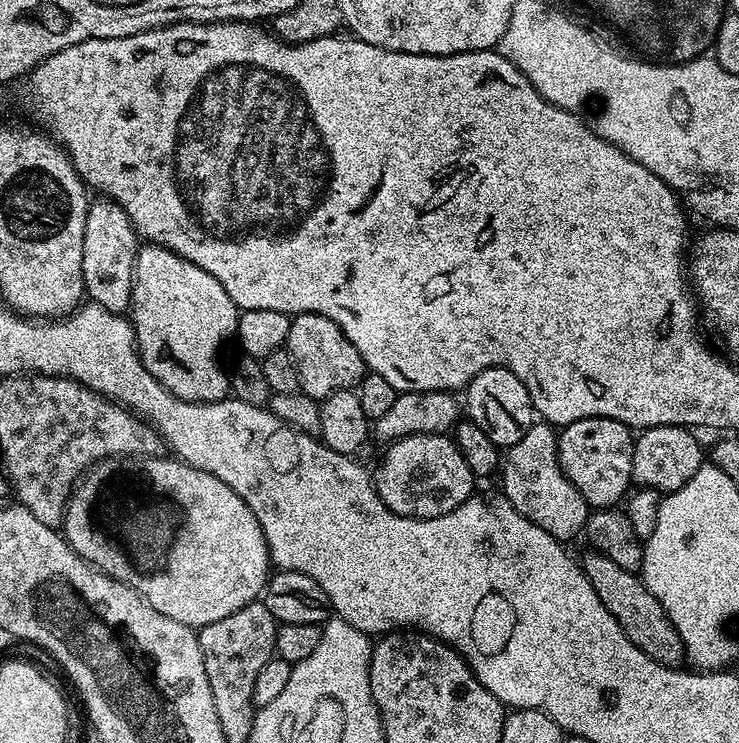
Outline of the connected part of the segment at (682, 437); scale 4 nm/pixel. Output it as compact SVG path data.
M654 426L643 429L635 437L632 446L632 478L639 487L653 488L655 492L667 494L686 486L694 474L706 462L706 452L700 449L700 440L691 427Z

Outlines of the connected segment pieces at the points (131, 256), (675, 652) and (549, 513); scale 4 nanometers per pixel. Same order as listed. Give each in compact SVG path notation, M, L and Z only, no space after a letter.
M96 198L88 205L86 230L82 234L82 278L87 299L117 314L129 311L132 275L136 265L138 237L126 210L111 198Z
M588 550L584 560L582 559L582 567L590 586L594 586L594 594L598 594L602 606L606 606L606 610L614 614L626 638L630 638L634 646L638 646L647 656L668 668L680 668L685 663L684 643L678 630L674 630L670 618L662 610L662 602L658 602L658 598L650 594L650 590L637 573L622 570L618 562L610 562L610 558L601 556L595 550Z
M533 422L516 445L507 449L502 460L504 485L502 491L506 499L534 526L542 526L546 534L561 542L569 542L588 527L590 509L578 490L566 478L560 468L558 458L558 432L547 422Z

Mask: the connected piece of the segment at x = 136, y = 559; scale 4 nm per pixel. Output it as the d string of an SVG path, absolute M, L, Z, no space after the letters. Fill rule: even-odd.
M157 454L147 458L113 458L97 464L77 483L72 495L68 497L62 535L86 563L133 588L143 600L154 606L154 610L158 610L158 614L166 614L166 618L174 618L174 622L182 622L199 630L210 622L218 622L218 618L230 618L230 614L242 610L242 606L253 603L263 593L270 575L268 543L262 534L262 526L250 510L250 506L246 506L246 502L242 502L242 498L238 498L238 494L234 494L234 490L230 490L226 482L214 478L214 474L206 474L206 470L198 470L184 463L179 458L171 459L167 460L164 454Z

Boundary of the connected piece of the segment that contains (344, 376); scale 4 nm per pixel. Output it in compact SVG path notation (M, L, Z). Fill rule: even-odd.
M302 312L292 316L286 351L294 358L300 391L318 402L335 392L355 389L366 374L364 359L362 354L358 354L354 342L342 334L333 320L317 312Z

